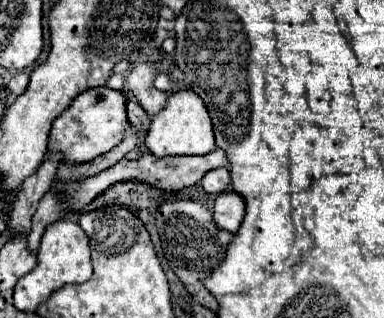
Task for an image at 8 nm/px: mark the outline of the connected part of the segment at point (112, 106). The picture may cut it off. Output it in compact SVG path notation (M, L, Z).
M89 88L75 96L71 106L53 122L49 142L61 150L63 160L73 162L89 162L113 146L117 146L125 138L127 128L127 96L121 90L111 88Z

